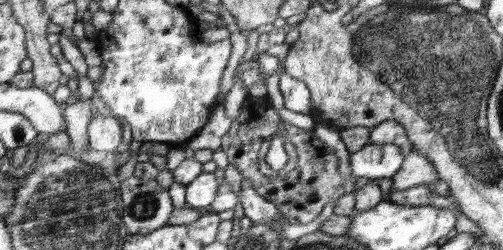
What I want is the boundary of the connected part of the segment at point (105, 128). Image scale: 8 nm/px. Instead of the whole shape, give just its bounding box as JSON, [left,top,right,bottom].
[87,113,123,153]

